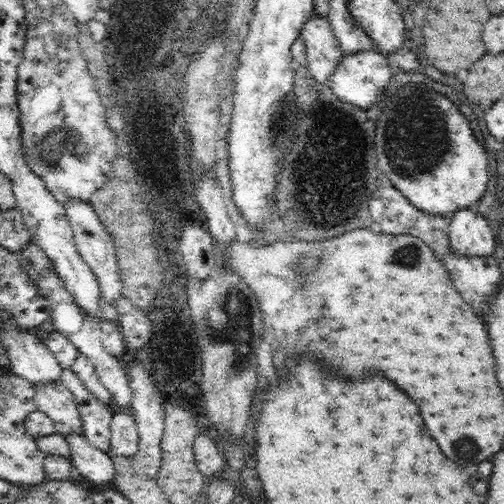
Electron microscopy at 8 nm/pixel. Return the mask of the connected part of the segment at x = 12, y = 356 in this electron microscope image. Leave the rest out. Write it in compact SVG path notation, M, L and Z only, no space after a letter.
M8 331L3 341L9 352L10 369L21 379L35 387L50 386L60 381L61 364L36 334L12 334Z

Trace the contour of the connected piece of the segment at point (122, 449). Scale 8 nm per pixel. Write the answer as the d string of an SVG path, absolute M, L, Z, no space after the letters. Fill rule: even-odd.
M129 412L112 413L109 424L111 446L118 454L133 456L139 448L139 434L133 415Z

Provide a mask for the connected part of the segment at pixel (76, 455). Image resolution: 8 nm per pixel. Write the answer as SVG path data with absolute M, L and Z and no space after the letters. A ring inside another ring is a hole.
M71 436L67 438L71 448L71 461L82 478L106 486L115 479L116 469L113 458L106 451L94 448L84 436Z

